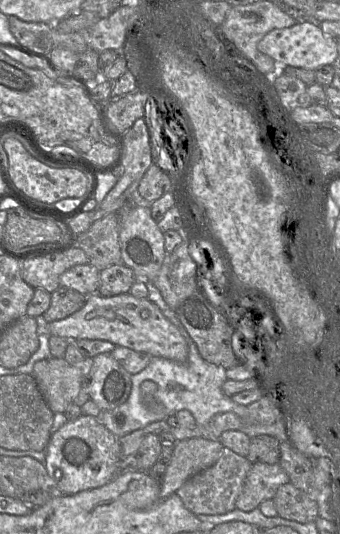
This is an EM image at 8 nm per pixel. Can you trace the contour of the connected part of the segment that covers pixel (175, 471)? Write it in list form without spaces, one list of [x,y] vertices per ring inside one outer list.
[[[191,438],[177,441],[172,459],[160,481],[160,499],[175,494],[192,476],[213,466],[223,448],[219,440]]]

